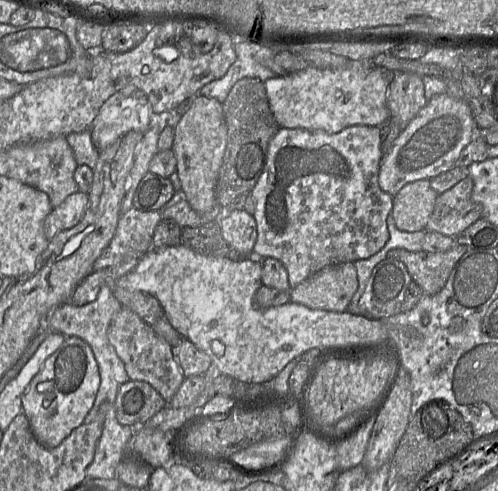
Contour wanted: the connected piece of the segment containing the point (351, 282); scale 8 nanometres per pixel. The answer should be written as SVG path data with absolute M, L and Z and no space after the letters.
M354 263L323 268L291 289L291 301L313 309L344 312L358 288Z

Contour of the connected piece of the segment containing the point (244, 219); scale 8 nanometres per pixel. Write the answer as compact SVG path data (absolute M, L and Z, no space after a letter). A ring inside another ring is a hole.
M246 210L224 211L220 221L224 239L231 247L246 256L253 255L257 240L257 224L253 215Z

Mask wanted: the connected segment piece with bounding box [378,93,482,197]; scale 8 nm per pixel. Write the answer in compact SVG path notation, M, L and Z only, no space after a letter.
M447 93L434 95L401 130L390 150L383 155L378 175L380 188L394 197L410 182L432 179L452 169L463 149L476 135L482 135L482 131L477 128L465 99L453 98Z

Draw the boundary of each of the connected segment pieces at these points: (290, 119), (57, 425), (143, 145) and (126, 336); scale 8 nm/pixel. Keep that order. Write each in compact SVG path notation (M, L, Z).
M351 61L350 67L343 70L308 66L289 76L270 78L264 85L270 108L280 128L305 128L310 131L338 133L351 126L379 127L390 117L387 105L388 80L369 61Z
M66 336L63 344L43 363L22 394L26 415L37 441L45 448L55 448L84 423L100 386L98 363L88 343Z
M162 113L156 116L153 125L144 132L141 142L135 149L134 165L126 181L126 193L121 206L121 214L133 208L133 196L142 178L150 172L149 164L158 150L158 139L161 130L173 123L174 113Z
M122 307L110 323L107 336L123 361L130 380L150 384L167 403L170 403L185 376L172 354L172 346L132 310Z

